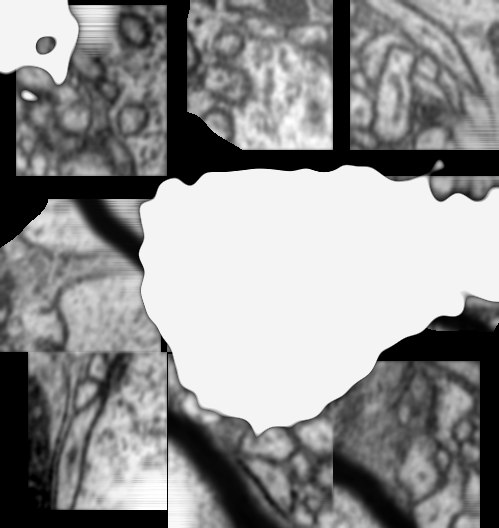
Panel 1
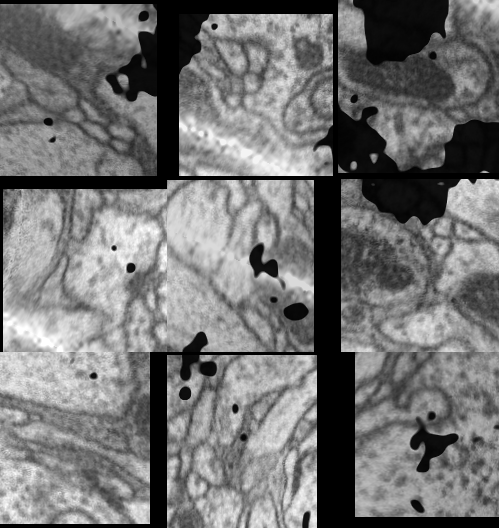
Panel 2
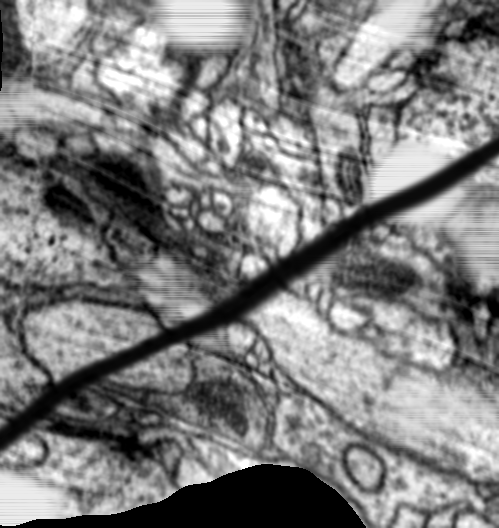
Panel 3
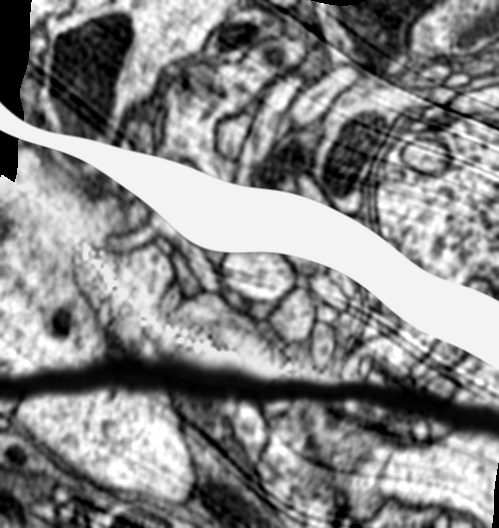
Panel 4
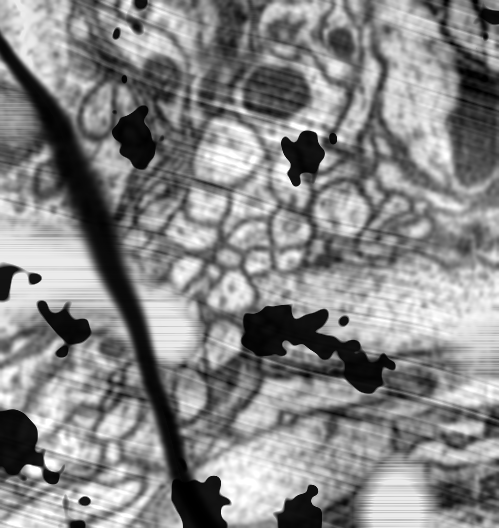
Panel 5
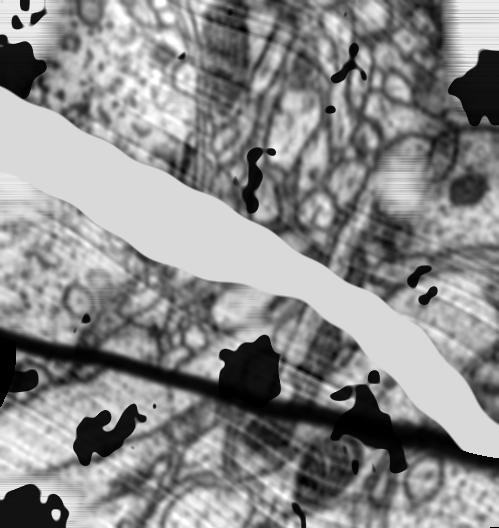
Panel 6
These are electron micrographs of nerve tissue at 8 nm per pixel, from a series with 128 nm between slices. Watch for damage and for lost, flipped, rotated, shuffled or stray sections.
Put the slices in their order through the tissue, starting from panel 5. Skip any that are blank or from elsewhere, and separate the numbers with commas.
5, 4, 6, 1, 3, 2

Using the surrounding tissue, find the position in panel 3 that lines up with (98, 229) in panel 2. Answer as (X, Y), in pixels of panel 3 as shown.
(127, 32)

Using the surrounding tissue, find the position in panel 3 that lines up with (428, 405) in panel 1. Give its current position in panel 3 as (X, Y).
(136, 61)

